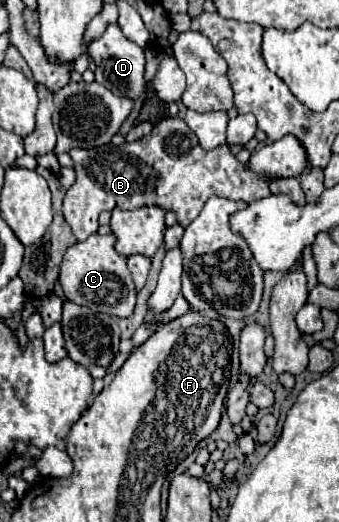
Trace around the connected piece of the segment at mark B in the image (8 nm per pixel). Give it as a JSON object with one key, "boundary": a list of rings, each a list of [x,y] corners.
{"boundary":[[[180,117],[156,121],[150,135],[134,143],[122,143],[118,147],[104,145],[90,151],[72,149],[70,155],[74,159],[76,183],[64,197],[64,217],[78,241],[98,231],[98,215],[104,209],[158,205],[166,211],[174,211],[180,225],[188,225],[212,195],[246,203],[270,195],[268,183],[248,171],[246,165],[238,163],[228,145],[220,145],[212,151],[202,149],[196,135]]]}

